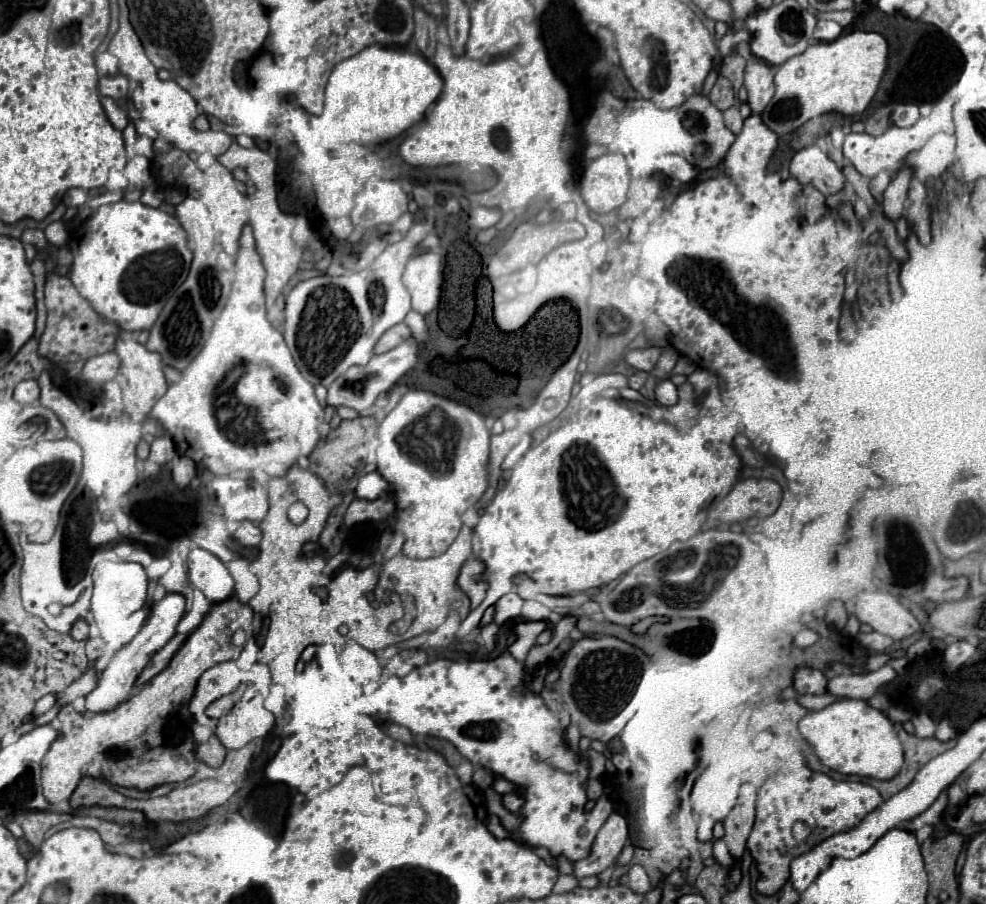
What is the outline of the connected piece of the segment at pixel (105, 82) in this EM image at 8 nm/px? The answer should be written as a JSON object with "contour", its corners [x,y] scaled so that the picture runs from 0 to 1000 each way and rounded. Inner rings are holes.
{"contour":[[[104,84],[100,88],[100,102],[113,111],[117,111],[121,117],[125,117],[131,108],[131,91],[127,84]]]}

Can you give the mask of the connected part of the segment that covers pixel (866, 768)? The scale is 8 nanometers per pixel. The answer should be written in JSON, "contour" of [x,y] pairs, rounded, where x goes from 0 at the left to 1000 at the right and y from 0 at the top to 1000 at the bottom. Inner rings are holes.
{"contour":[[[851,774],[851,777],[841,779],[835,785],[823,788],[810,799],[810,810],[827,827],[829,838],[839,850],[853,854],[853,856],[887,861],[887,863],[904,863],[904,858],[908,858],[908,854],[912,854],[912,850],[916,847],[916,827],[912,823],[912,814],[910,814],[906,799],[889,783],[881,781],[877,774]]]}

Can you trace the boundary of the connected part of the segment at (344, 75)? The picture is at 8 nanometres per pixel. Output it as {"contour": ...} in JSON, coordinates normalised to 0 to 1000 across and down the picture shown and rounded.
{"contour":[[[374,51],[338,75],[326,126],[328,153],[340,162],[399,155],[431,131],[431,122],[443,111],[447,100],[445,80],[423,55]]]}

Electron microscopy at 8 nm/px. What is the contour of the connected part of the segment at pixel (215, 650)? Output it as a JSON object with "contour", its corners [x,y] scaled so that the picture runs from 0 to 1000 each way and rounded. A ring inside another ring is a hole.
{"contour":[[[232,662],[224,668],[218,668],[208,686],[196,697],[184,719],[175,726],[173,735],[153,752],[151,761],[145,761],[139,770],[133,770],[117,788],[82,792],[74,785],[72,779],[60,783],[58,796],[62,801],[60,819],[52,823],[48,836],[44,838],[44,881],[50,889],[60,889],[72,883],[72,876],[78,872],[80,863],[86,858],[104,861],[115,869],[155,874],[163,867],[188,865],[196,858],[200,843],[196,838],[196,821],[184,821],[180,825],[169,825],[163,805],[167,805],[175,794],[182,794],[190,781],[200,750],[206,741],[228,732],[238,730],[244,723],[244,715],[234,710],[238,697],[257,690],[257,675],[244,668],[240,662]],[[88,819],[88,823],[84,823]],[[109,827],[131,827],[131,843],[123,838],[113,838],[106,834]],[[159,827],[159,830],[153,830]]]}

